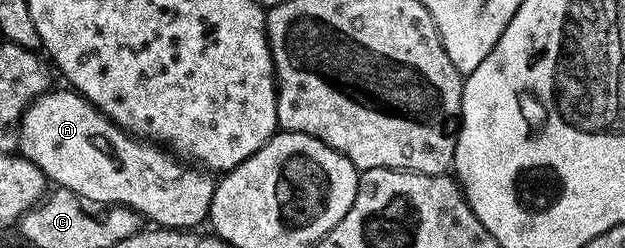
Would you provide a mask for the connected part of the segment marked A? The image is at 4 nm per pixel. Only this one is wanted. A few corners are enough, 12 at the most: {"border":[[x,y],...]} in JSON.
{"border":[[81,94],[22,115],[21,155],[91,205],[194,230],[216,183]]}

